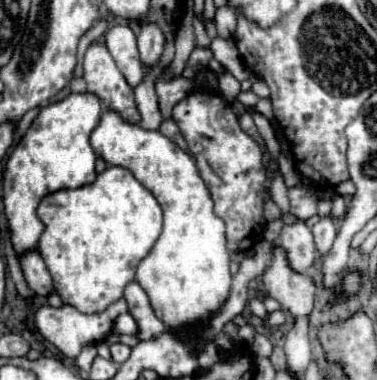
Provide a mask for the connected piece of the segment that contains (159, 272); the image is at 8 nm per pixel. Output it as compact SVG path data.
M107 111L101 117L99 125L91 133L91 147L101 159L105 159L107 165L119 165L123 169L129 169L135 179L143 187L147 187L159 201L163 209L163 231L149 255L137 265L135 281L145 287L149 301L153 303L153 311L157 311L157 317L165 323L165 327L175 333L183 343L191 345L193 357L199 357L203 353L203 347L207 345L207 339L199 335L199 329L211 319L211 315L215 315L225 305L225 299L231 291L231 271L229 251L225 247L225 223L213 213L213 199L207 191L207 185L199 177L195 159L189 153L181 151L171 139L167 139L159 131L147 131L139 125L131 125L115 111Z

